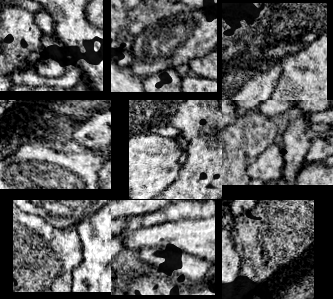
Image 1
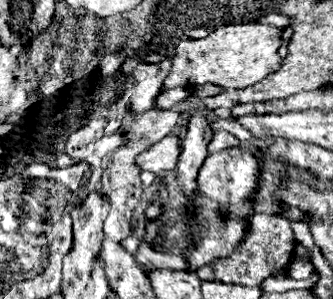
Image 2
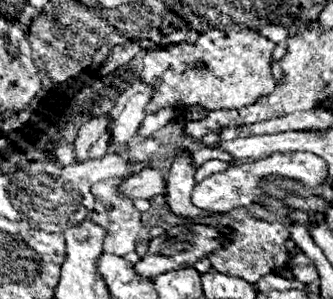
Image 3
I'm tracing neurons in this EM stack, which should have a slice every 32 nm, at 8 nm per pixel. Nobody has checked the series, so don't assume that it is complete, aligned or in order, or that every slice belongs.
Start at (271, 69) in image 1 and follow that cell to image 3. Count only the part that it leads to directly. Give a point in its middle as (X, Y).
(128, 112)

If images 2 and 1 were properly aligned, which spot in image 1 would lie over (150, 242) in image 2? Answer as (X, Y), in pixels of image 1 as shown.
(139, 57)

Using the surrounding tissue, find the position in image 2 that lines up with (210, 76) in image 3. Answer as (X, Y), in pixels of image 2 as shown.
(220, 63)

